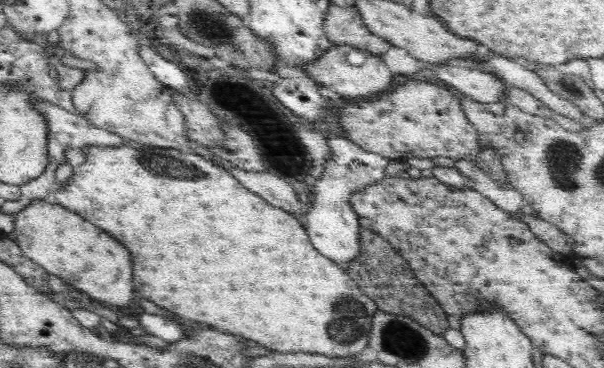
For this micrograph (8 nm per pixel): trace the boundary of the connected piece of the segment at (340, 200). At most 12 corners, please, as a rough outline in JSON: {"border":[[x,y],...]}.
{"border":[[337,135],[305,216],[316,250],[347,272],[361,228],[349,198],[389,159]]}

